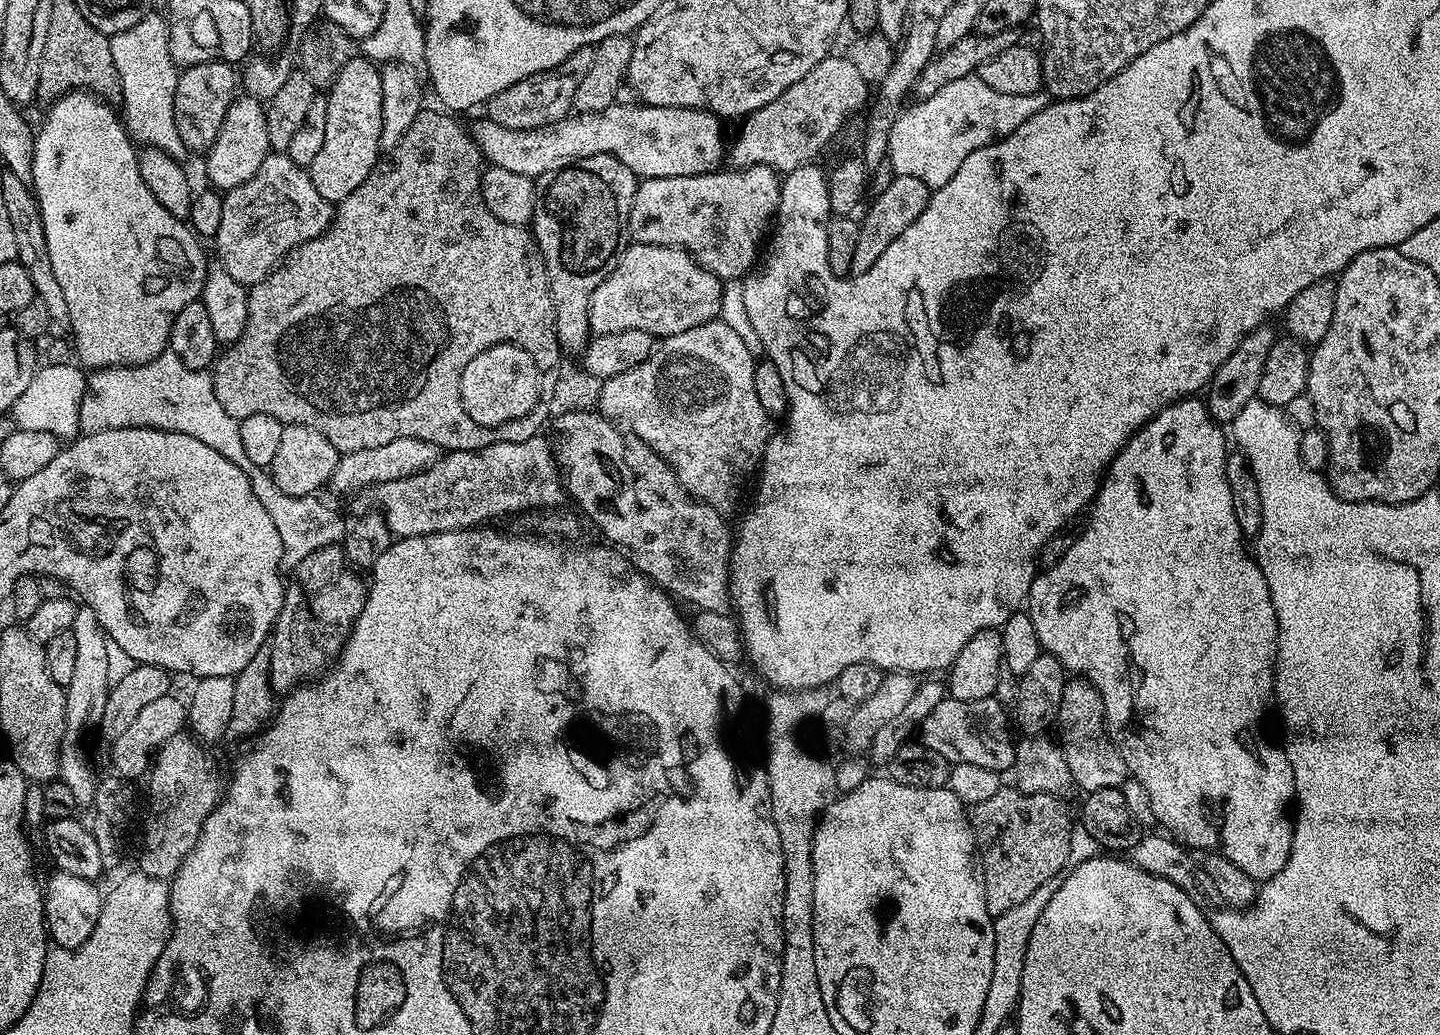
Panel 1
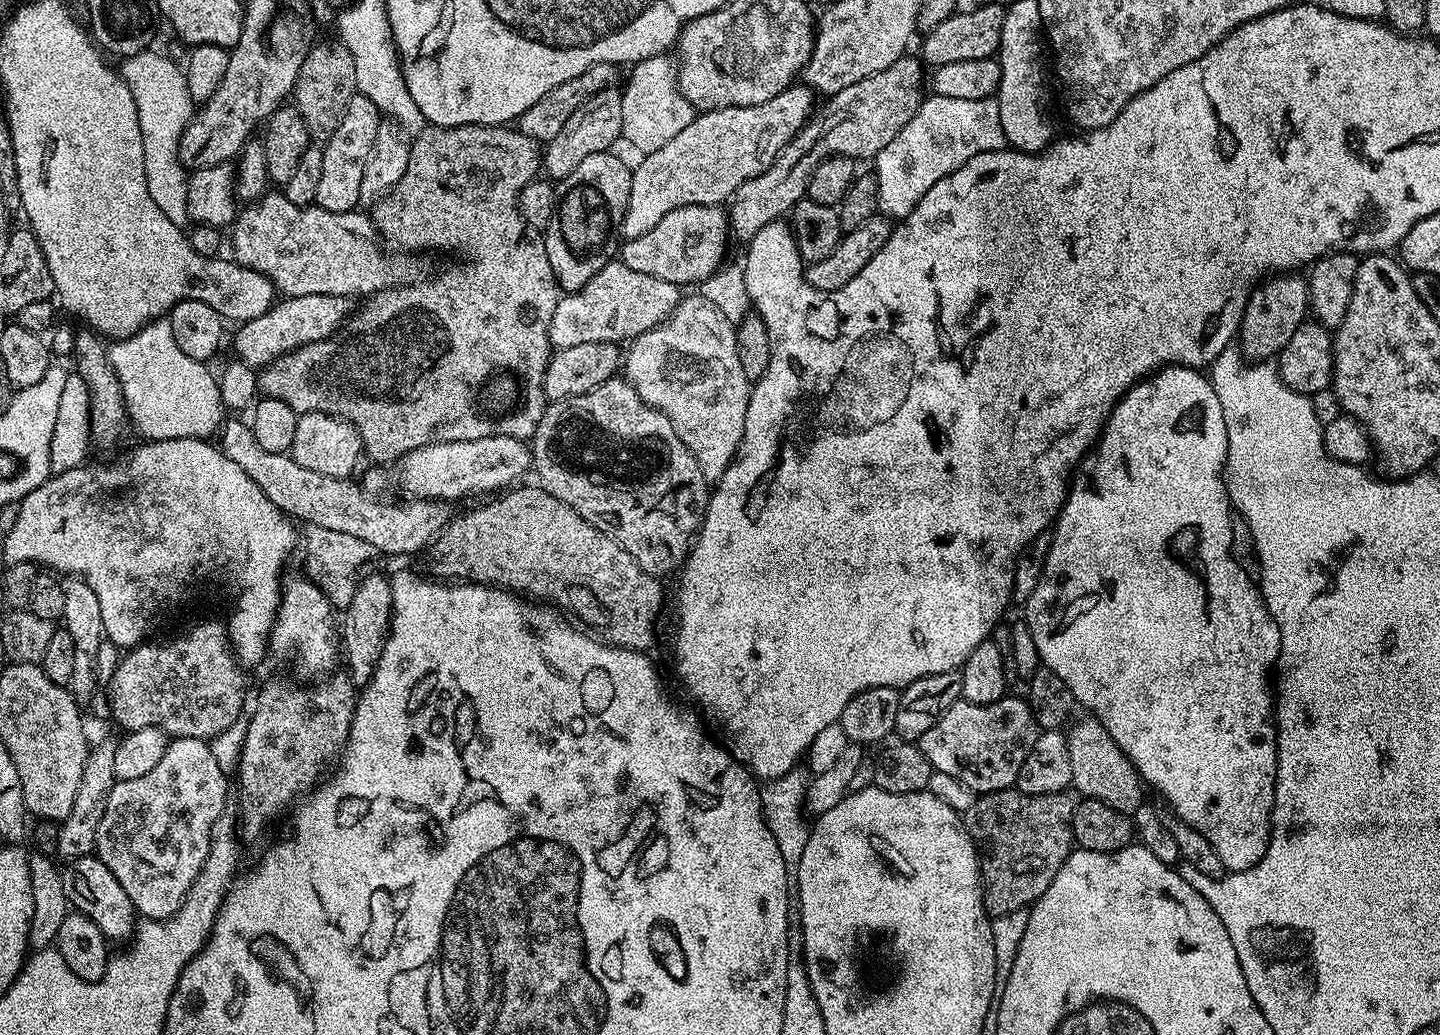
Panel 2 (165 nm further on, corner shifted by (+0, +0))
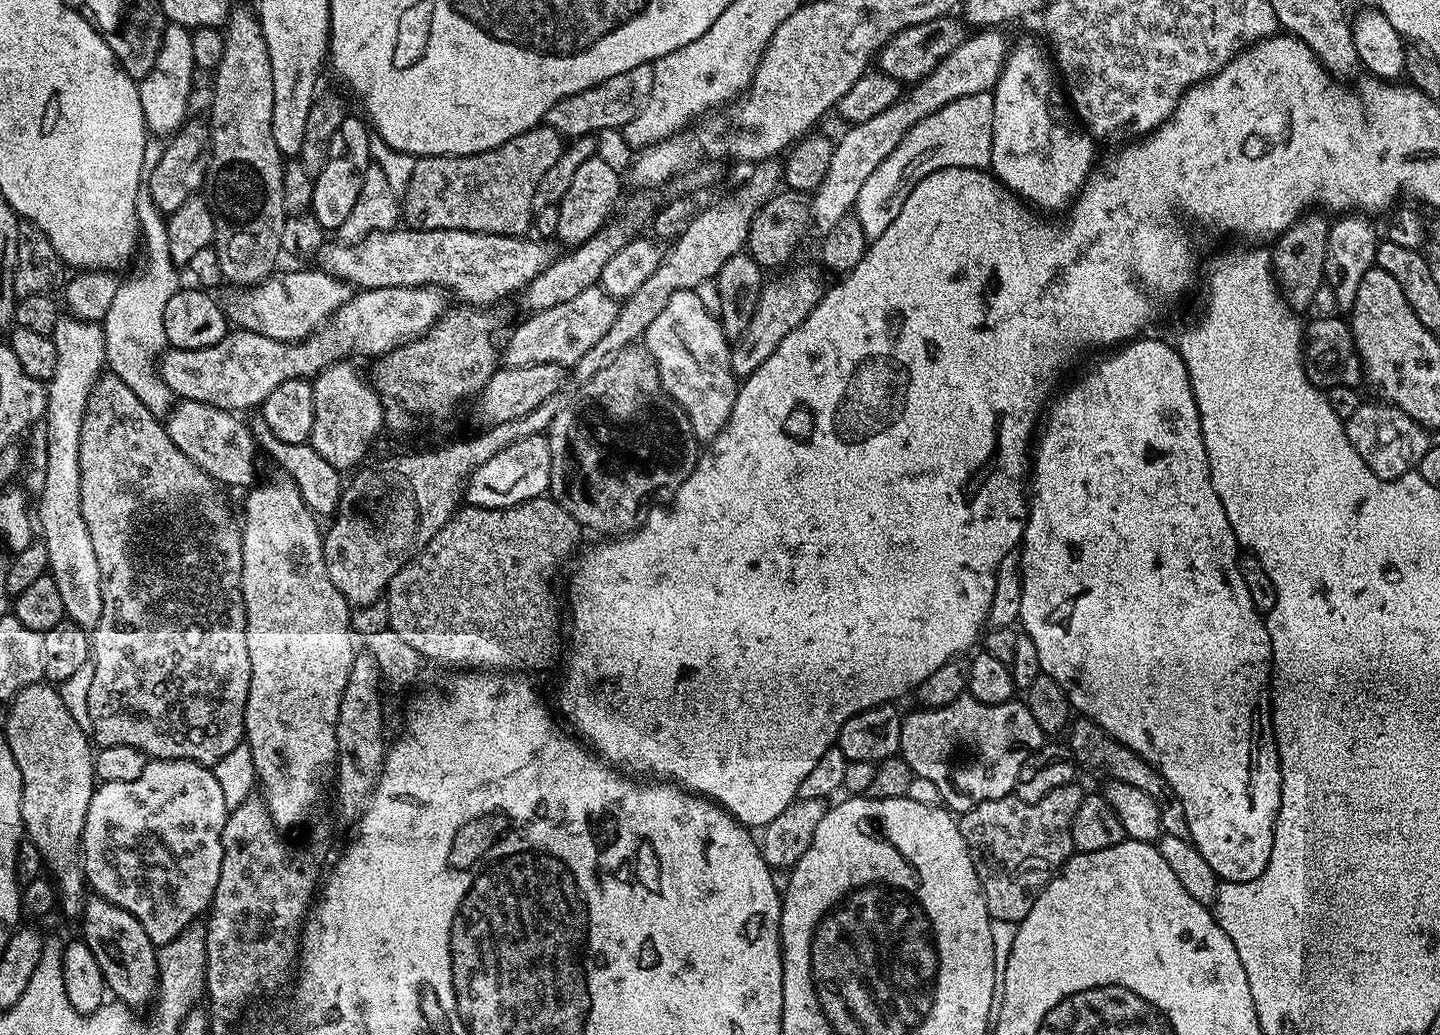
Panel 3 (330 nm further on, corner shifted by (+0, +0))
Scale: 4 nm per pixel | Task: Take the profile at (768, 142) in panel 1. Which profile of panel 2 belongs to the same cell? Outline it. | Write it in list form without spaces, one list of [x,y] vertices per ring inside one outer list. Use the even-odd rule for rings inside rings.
[[[793,84],[782,94],[774,94],[758,106],[734,106],[719,108],[709,112],[693,115],[690,126],[681,130],[675,138],[670,138],[666,146],[647,153],[637,168],[631,169],[630,198],[626,202],[624,221],[620,223],[619,235],[624,240],[633,240],[658,226],[670,210],[682,206],[706,206],[707,204],[723,205],[750,178],[762,174],[778,158],[778,154],[788,145],[797,132],[813,115],[816,104],[815,93],[805,84]]]

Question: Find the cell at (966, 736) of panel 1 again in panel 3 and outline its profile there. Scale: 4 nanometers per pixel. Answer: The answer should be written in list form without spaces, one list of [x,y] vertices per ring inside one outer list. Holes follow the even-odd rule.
[[[965,694],[941,708],[921,707],[920,712],[907,713],[902,722],[899,755],[911,766],[913,776],[927,778],[938,786],[938,794],[944,799],[943,807],[953,813],[963,814],[975,804],[1013,795],[1018,770],[1022,770],[1026,761],[1046,743],[1046,733],[1034,722],[1034,714],[1030,714],[1027,703],[1020,701],[1019,704],[1018,700],[983,704]]]

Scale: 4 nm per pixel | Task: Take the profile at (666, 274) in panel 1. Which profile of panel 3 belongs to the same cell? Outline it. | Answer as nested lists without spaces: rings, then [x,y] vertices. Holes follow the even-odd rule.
[[[593,286],[582,290],[582,294],[570,298],[568,302],[558,302],[550,310],[533,312],[512,332],[512,337],[502,344],[502,360],[507,367],[534,366],[535,364],[559,364],[575,366],[578,358],[602,338],[616,320],[617,301],[607,296],[604,289]]]

